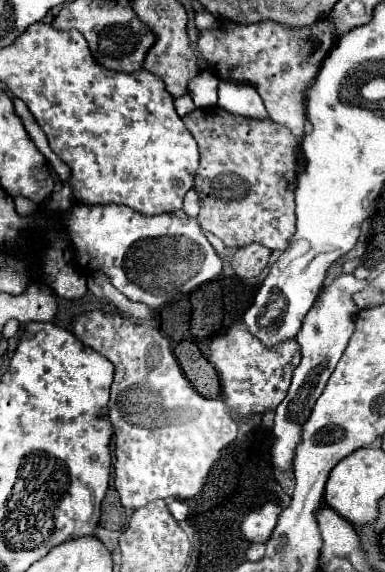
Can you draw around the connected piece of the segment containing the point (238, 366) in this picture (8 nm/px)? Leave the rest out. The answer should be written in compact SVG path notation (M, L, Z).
M234 323L220 333L213 337L207 359L219 373L227 409L231 413L237 411L241 417L261 415L267 409L275 409L285 399L291 385L291 373L301 359L299 343L287 341L269 349L247 331L245 323Z

